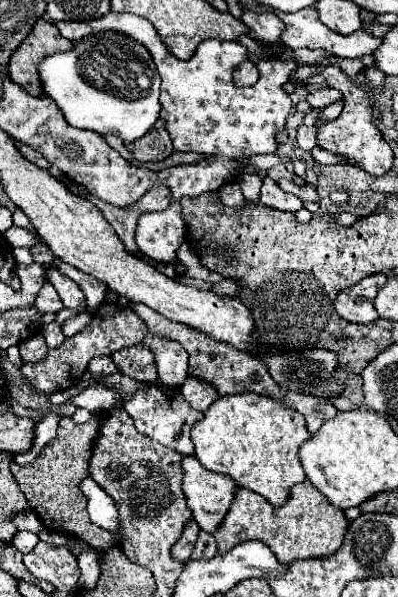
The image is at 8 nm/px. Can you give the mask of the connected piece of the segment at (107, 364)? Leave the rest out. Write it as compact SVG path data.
M109 356L94 357L90 361L88 369L92 374L92 378L107 376L118 372L117 367Z

